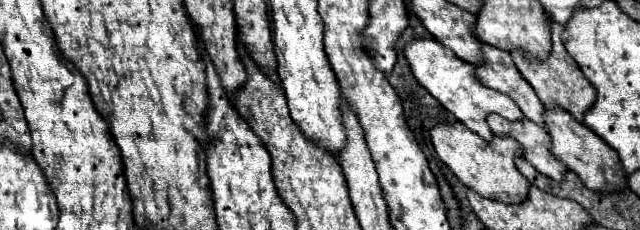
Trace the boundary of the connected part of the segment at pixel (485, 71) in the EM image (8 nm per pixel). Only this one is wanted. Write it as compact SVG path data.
M481 44L481 54L485 62L475 66L477 80L493 90L499 90L511 96L515 104L519 104L525 118L543 126L543 118L541 118L543 104L533 92L531 84L521 76L521 72L513 64L511 54L489 44Z

